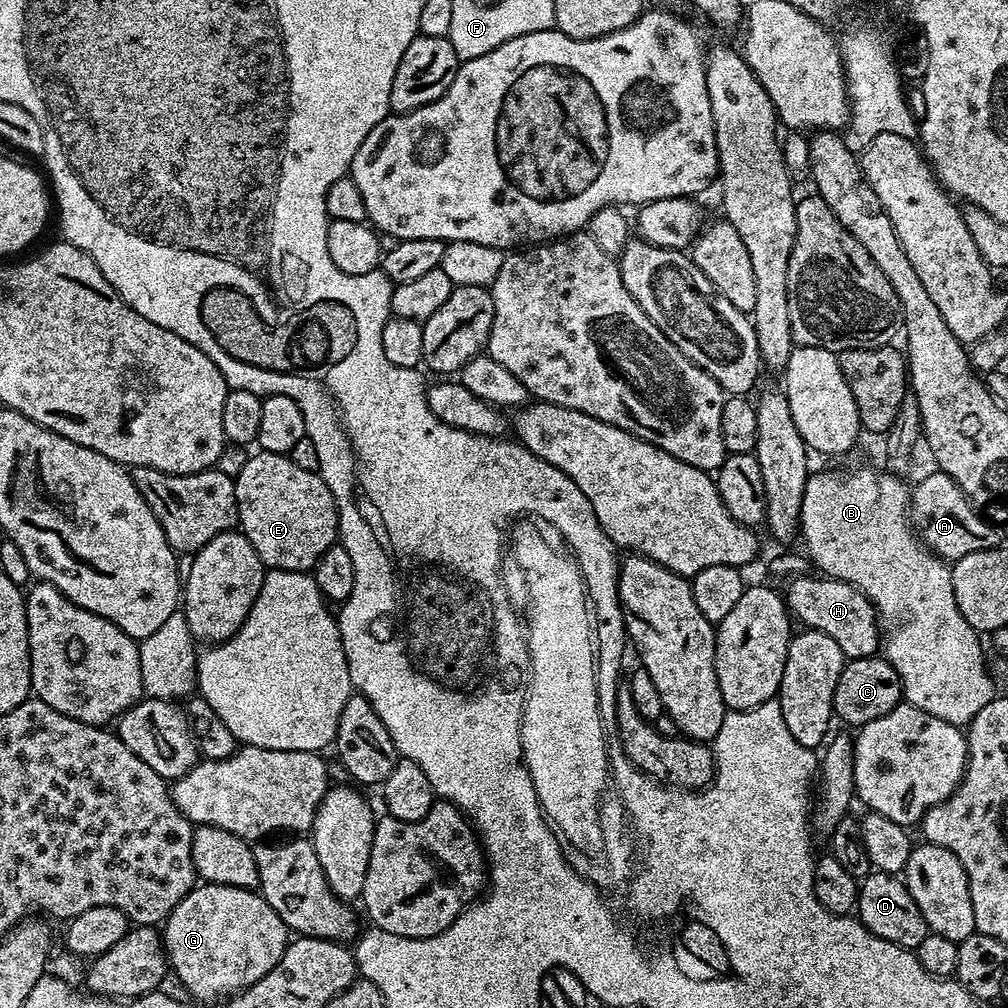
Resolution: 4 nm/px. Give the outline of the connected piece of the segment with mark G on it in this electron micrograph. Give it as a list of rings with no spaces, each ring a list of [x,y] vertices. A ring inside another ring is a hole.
[[[204,882],[174,906],[162,925],[162,939],[174,976],[176,972],[194,999],[212,1004],[235,996],[270,974],[288,948],[290,929],[259,891]]]

